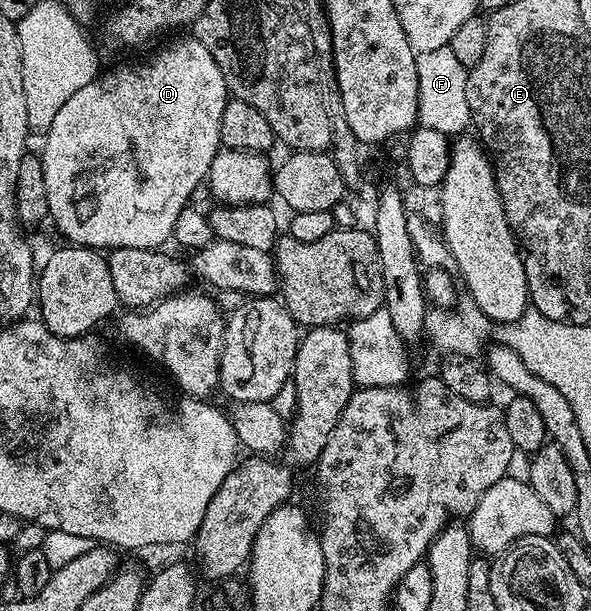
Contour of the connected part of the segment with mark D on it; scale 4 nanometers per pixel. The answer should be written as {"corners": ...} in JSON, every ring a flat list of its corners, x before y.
{"corners":[[194,36,188,38,180,38,173,44,169,50,160,50,157,54,152,54,149,58,144,58,141,62,132,62,129,66,120,66,117,70,112,70,101,73,90,84,86,84,86,88,78,88,78,92,74,92,74,96,70,96,70,100,66,100,66,104,62,104,62,108,58,112,58,116,54,116,54,124,48,129,48,133,43,135,42,142,44,142,44,154,39,155,40,163,42,164,42,176,46,176,46,200,48,201,48,218,50,222,60,229,60,234,73,246,90,246,93,250,107,252,110,250,117,250,118,248,142,248,143,250,155,250,163,247,163,242,166,243,171,239,174,232,174,220,178,220,178,212,182,212,182,208,189,205,193,201,192,193,196,189,201,189,202,183,207,179,208,169,214,160,214,156,220,153,222,147,220,145,220,120,222,112,226,108,229,100,229,92,226,88,226,80,222,80,222,72,218,68,218,64,214,64,214,56,210,56,210,48,206,48,206,44,202,44]]}

